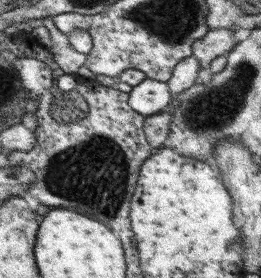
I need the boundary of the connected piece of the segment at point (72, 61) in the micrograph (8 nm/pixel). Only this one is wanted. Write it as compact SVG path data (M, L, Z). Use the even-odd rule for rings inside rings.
M45 17L43 25L49 30L52 46L51 52L55 54L57 63L66 71L67 74L79 73L81 67L85 67L89 54L81 53L70 40L70 37L58 29L53 17Z

